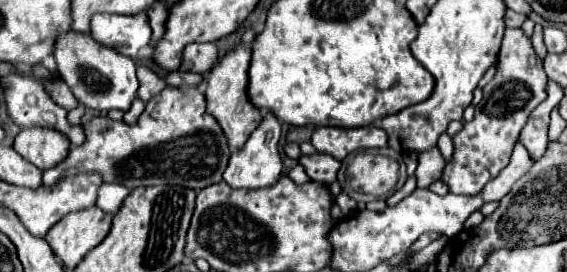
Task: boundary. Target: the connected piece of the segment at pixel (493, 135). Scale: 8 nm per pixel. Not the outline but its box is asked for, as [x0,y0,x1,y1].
[442,28,548,194]

